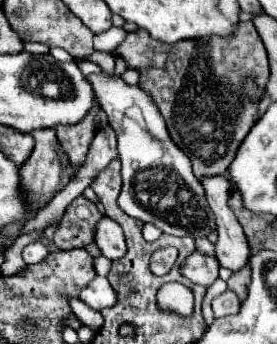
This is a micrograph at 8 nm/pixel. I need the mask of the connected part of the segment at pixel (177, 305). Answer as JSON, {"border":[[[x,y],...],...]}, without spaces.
{"border":[[[169,282],[159,288],[157,304],[163,312],[175,312],[185,318],[193,312],[193,292],[189,292],[189,288],[183,284]]]}

